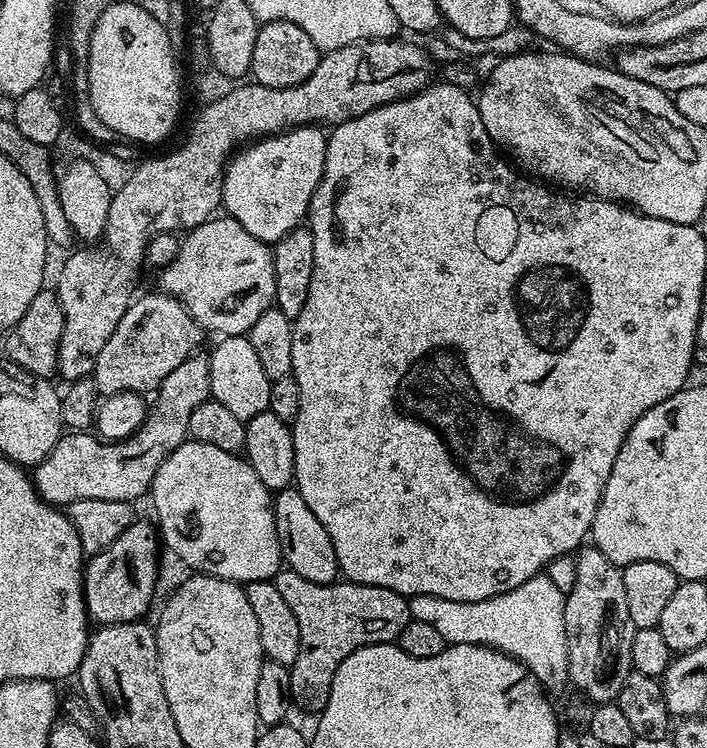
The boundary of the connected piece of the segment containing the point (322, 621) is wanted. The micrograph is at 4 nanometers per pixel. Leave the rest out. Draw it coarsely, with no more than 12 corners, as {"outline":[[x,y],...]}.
{"outline":[[274,583],[302,634],[293,705],[324,709],[354,650],[399,641],[408,600],[382,586]]}

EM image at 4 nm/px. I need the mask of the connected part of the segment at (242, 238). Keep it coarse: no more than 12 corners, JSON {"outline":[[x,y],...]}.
{"outline":[[217,215],[159,287],[205,333],[245,335],[276,303],[272,248]]}

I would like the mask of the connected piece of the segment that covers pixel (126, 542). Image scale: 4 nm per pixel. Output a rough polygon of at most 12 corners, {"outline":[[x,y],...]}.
{"outline":[[137,519],[84,566],[97,625],[137,622],[156,596],[162,544]]}

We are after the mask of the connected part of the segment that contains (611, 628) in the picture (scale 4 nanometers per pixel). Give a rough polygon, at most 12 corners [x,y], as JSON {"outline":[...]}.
{"outline":[[588,546],[566,593],[568,679],[611,704],[631,674],[622,571]]}

